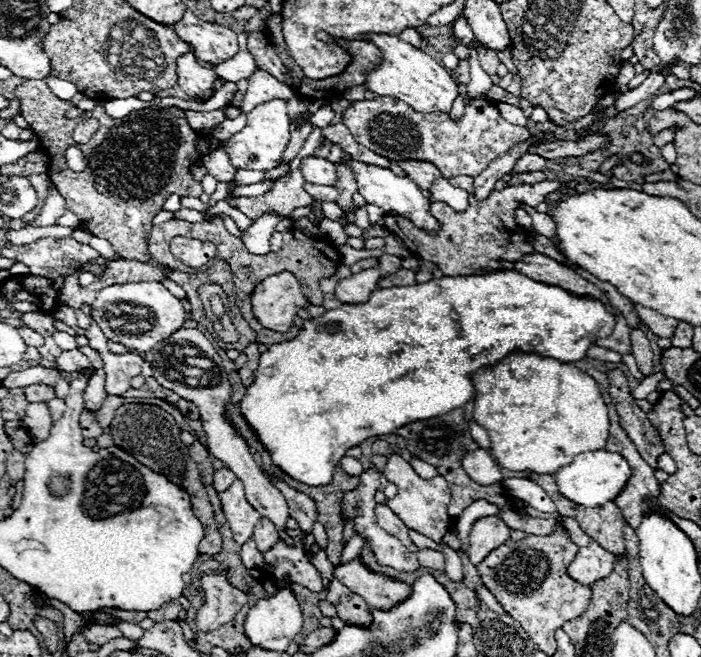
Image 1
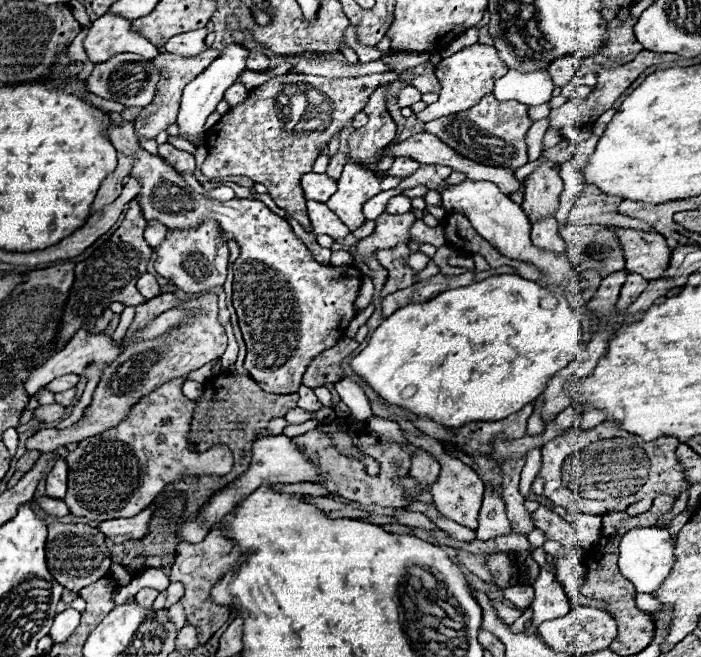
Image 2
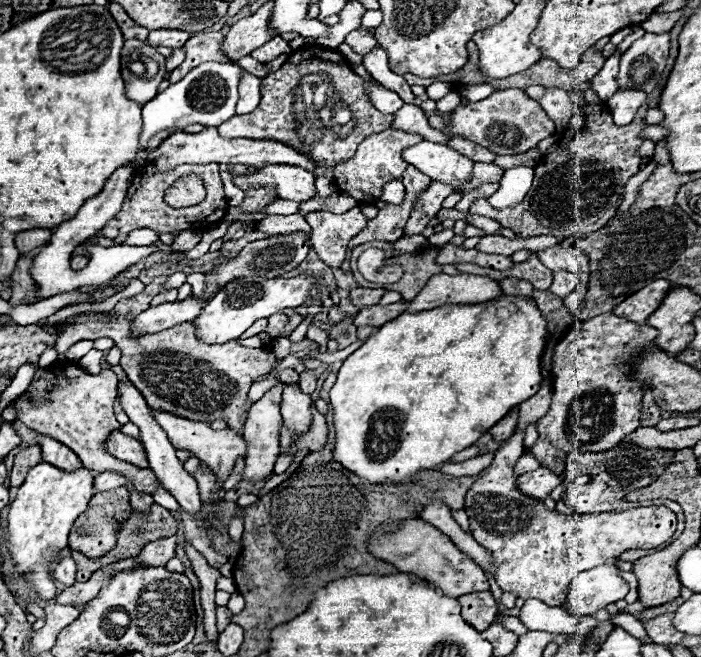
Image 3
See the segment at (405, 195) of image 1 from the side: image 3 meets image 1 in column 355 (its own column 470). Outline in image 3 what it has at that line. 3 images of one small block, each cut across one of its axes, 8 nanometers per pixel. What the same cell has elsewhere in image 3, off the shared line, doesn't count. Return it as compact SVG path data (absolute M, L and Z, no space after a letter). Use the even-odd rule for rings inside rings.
M422 140L414 146L404 148L402 156L408 164L416 166L432 180L452 184L456 190L460 190L462 184L470 178L472 164L474 164L472 160L452 150L450 146L430 142L430 140Z

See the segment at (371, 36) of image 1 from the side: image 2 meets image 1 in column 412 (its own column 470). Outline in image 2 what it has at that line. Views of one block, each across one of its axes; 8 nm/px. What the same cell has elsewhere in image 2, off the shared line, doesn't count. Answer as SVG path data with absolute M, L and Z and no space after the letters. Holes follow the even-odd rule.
M474 44L468 46L456 54L452 54L450 58L444 58L438 66L436 66L436 78L440 80L440 98L430 104L426 110L416 114L418 122L428 122L428 120L436 120L440 116L448 116L454 112L464 112L472 106L476 106L486 94L492 92L494 82L504 76L504 72L508 72L508 68L504 66L504 62L500 60L496 48L492 46L482 46L482 44Z

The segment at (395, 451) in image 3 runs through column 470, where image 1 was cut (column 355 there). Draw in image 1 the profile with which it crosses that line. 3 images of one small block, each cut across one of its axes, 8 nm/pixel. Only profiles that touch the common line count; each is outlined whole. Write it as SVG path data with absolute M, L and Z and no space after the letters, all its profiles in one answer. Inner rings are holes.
M498 270L492 274L482 276L444 276L434 278L424 284L412 284L412 286L392 286L392 288L376 288L366 304L342 304L340 308L328 310L324 316L314 320L304 320L304 328L294 340L268 346L264 354L260 354L260 364L256 372L254 384L246 390L246 396L240 404L242 414L246 416L248 424L256 430L260 442L266 446L266 450L272 456L272 462L284 470L294 480L302 480L304 484L330 484L332 472L336 462L346 454L348 448L358 446L362 440L382 434L394 434L400 426L426 420L434 416L442 416L454 408L462 408L466 402L474 396L474 386L470 382L470 374L476 372L482 366L494 366L498 364L508 352L522 350L522 352L536 352L540 356L550 356L560 362L578 362L586 358L586 352L590 346L594 346L596 340L608 338L614 330L616 316L606 310L606 306L600 300L594 300L592 296L570 296L564 288L552 288L548 284L536 282L520 272L512 270Z

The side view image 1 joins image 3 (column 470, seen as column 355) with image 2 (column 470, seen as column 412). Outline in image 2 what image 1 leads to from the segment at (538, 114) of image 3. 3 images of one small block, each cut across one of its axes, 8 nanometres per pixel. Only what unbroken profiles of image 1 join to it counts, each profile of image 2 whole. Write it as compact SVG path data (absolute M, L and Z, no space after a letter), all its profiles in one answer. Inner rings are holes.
M492 94L484 96L474 108L458 114L450 114L424 124L424 132L438 136L458 154L484 166L516 170L528 162L526 132L532 126L528 118L528 106L516 102L498 102Z

